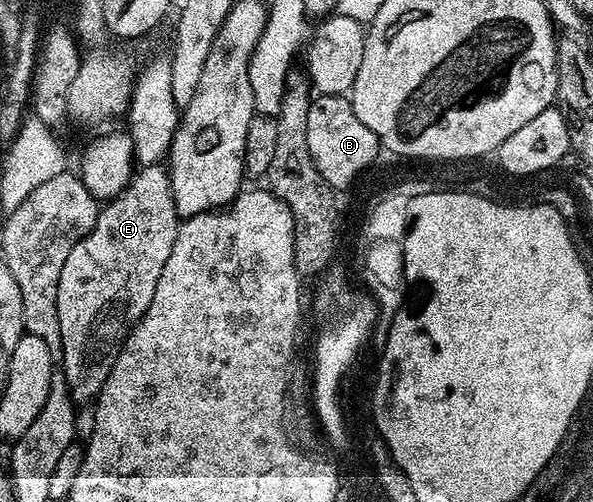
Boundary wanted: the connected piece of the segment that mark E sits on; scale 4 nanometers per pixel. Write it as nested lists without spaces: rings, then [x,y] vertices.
[[[162,164],[142,167],[132,176],[117,196],[108,200],[99,210],[99,218],[89,231],[69,251],[65,267],[61,267],[61,279],[57,283],[57,323],[61,327],[63,369],[61,375],[67,381],[72,402],[76,406],[94,402],[98,398],[105,379],[109,379],[113,363],[131,329],[142,319],[153,291],[157,291],[157,279],[161,279],[161,267],[173,251],[173,239],[181,224],[179,212],[173,203],[173,191]]]

